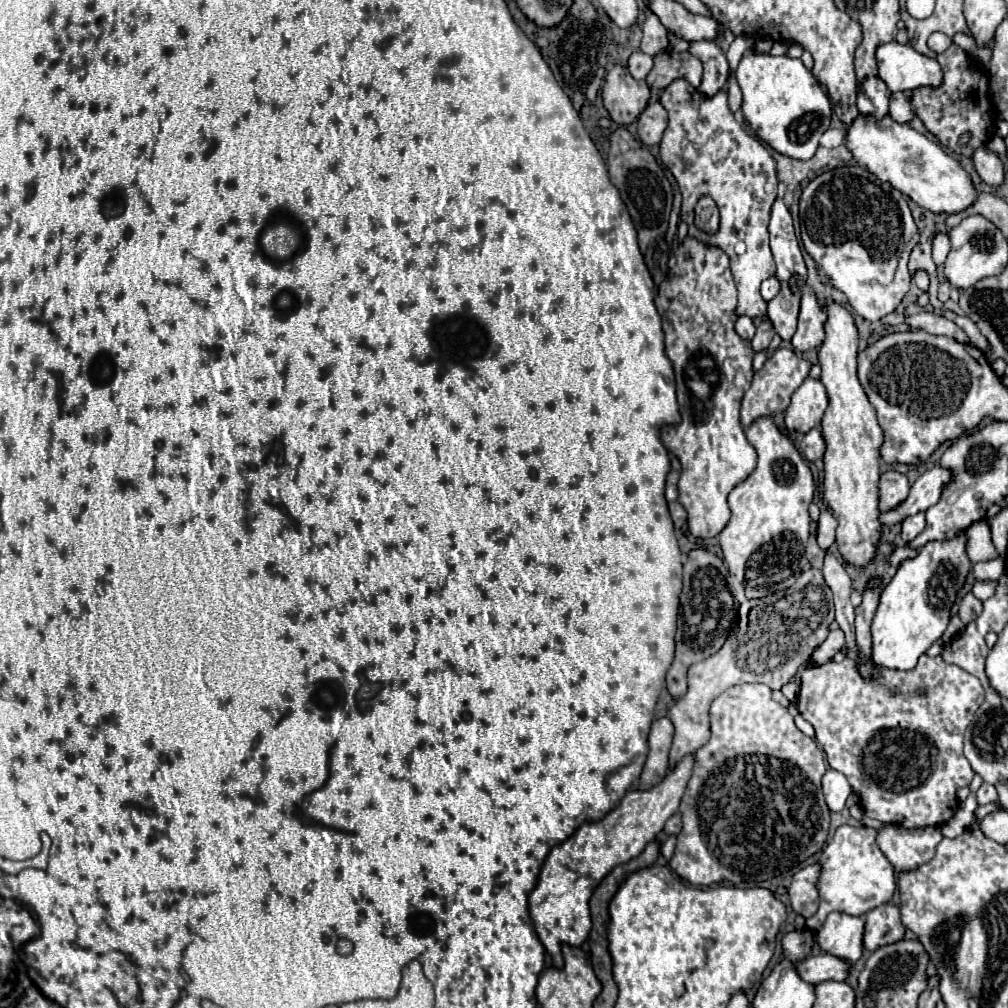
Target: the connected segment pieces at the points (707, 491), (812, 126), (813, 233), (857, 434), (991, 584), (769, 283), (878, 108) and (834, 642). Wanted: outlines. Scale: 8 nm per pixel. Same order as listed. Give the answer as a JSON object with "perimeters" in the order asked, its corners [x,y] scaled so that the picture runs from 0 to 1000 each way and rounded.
{"perimeters":[[[[681,235],[681,239],[677,243],[673,243],[663,259],[663,265],[665,265],[665,273],[663,273],[663,279],[659,279],[655,283],[655,289],[653,289],[653,295],[651,295],[651,305],[653,305],[653,311],[657,314],[657,326],[659,326],[659,332],[661,332],[661,352],[663,356],[667,358],[669,362],[669,368],[671,368],[671,390],[673,390],[673,402],[675,402],[675,412],[677,412],[677,418],[673,422],[665,422],[665,424],[659,424],[657,426],[657,438],[659,438],[659,443],[669,449],[673,453],[673,457],[677,459],[677,471],[675,471],[675,479],[673,479],[673,497],[675,501],[681,505],[683,509],[683,525],[688,533],[692,535],[706,535],[706,533],[712,533],[714,527],[720,523],[722,515],[724,515],[724,503],[722,503],[722,489],[734,481],[736,477],[742,475],[742,471],[748,467],[750,463],[750,445],[742,439],[740,432],[738,432],[738,426],[736,426],[736,420],[734,420],[734,398],[738,394],[738,388],[740,388],[740,382],[744,382],[746,378],[746,354],[748,354],[748,348],[744,344],[744,338],[738,338],[730,328],[728,328],[728,320],[732,316],[730,313],[730,283],[728,283],[728,277],[724,273],[724,263],[722,263],[722,255],[712,247],[712,245],[702,245],[687,235]]],[[[740,53],[732,64],[730,70],[732,84],[736,88],[736,112],[742,120],[742,124],[750,130],[750,134],[760,140],[768,150],[786,156],[786,158],[806,158],[806,154],[812,148],[812,140],[815,132],[823,126],[825,116],[825,102],[821,92],[812,84],[810,76],[796,64],[794,59],[784,59],[780,55],[766,57],[766,55],[750,55]]],[[[837,164],[806,178],[794,195],[794,227],[800,251],[812,263],[819,281],[835,289],[843,305],[859,318],[873,318],[889,309],[903,287],[901,255],[913,239],[899,195],[883,182],[875,182],[859,166]]],[[[819,301],[821,328],[812,358],[815,364],[813,378],[821,388],[821,406],[815,414],[815,432],[819,438],[817,449],[817,499],[831,517],[829,541],[837,557],[847,563],[859,563],[871,549],[875,535],[875,519],[871,507],[871,475],[873,475],[873,443],[877,439],[875,424],[869,418],[869,408],[863,402],[851,374],[851,328],[845,313],[829,303]]],[[[968,574],[966,582],[964,582],[964,588],[972,596],[978,596],[978,594],[982,594],[988,588],[988,582],[990,582],[990,576],[972,576],[972,574]]],[[[770,275],[760,277],[760,279],[756,281],[756,287],[754,287],[754,291],[756,291],[756,295],[760,300],[763,300],[772,293],[772,289],[774,289],[774,279],[772,279]]],[[[859,78],[851,90],[851,108],[855,114],[877,118],[881,114],[881,86],[875,78]]],[[[833,624],[823,626],[819,636],[813,642],[810,642],[810,646],[806,648],[806,656],[812,658],[812,660],[821,658],[835,644],[835,640],[837,640],[837,628]]]]}

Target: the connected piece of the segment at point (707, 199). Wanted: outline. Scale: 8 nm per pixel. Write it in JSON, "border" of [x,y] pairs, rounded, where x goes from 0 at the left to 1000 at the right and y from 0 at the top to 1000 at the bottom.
{"border":[[[698,193],[692,197],[692,201],[688,205],[688,223],[698,231],[712,231],[714,213],[712,213],[712,205],[704,193]]]}

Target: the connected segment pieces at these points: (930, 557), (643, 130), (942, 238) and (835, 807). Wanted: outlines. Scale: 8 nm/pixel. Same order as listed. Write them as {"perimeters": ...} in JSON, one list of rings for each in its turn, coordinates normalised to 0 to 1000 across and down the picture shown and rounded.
{"perimeters":[[[[952,529],[942,537],[925,537],[911,545],[911,553],[893,559],[891,568],[875,586],[865,616],[865,656],[871,662],[903,666],[909,662],[913,650],[917,650],[925,638],[935,634],[942,614],[940,604],[964,564],[956,541],[958,533]]],[[[653,100],[645,102],[633,116],[633,134],[639,144],[655,144],[661,126],[663,114]]],[[[931,231],[931,233],[927,235],[927,247],[925,247],[925,253],[927,253],[925,257],[927,257],[927,261],[929,261],[929,263],[937,263],[940,249],[942,249],[942,239],[940,239],[940,233]]],[[[821,763],[819,769],[815,771],[815,783],[823,805],[835,805],[839,801],[841,789],[845,787],[841,773],[837,773],[837,769],[833,769],[833,765],[827,763]]]]}

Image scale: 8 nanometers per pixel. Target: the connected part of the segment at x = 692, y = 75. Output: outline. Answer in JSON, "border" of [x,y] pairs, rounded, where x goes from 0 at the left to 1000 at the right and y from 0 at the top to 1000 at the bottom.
{"border":[[[657,51],[649,57],[649,66],[641,76],[643,86],[661,88],[671,78],[681,78],[687,86],[694,86],[696,82],[696,61],[688,57],[685,51]]]}

